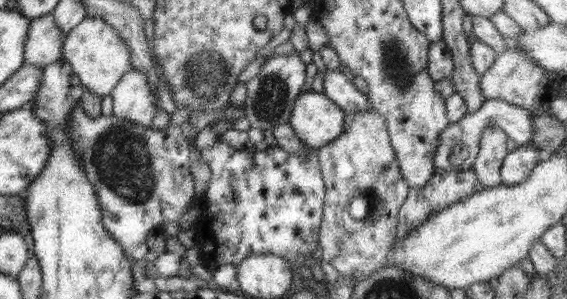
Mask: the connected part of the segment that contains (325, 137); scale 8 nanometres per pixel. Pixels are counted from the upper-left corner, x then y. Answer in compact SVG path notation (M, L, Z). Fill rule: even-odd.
M302 93L295 97L289 123L305 145L318 150L342 133L346 113L324 93Z

